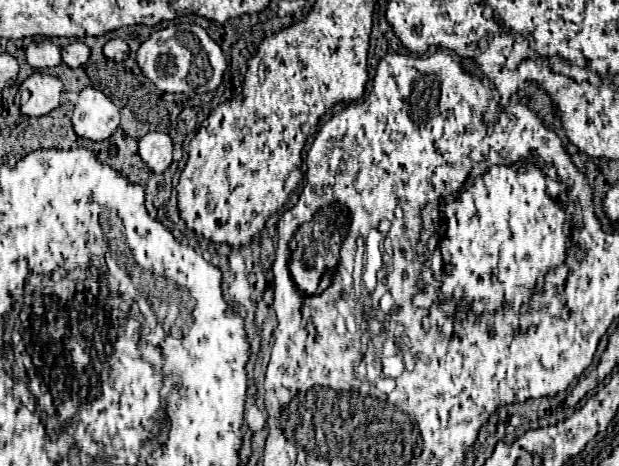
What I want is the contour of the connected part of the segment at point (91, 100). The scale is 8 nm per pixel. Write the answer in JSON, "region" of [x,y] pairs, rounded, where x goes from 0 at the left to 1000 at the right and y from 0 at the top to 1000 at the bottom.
{"region":[[[139,187],[126,221],[120,230],[116,247],[116,273],[120,285],[132,298],[145,303],[165,303],[174,298],[194,268],[194,242],[191,230],[165,200],[149,187]]]}

